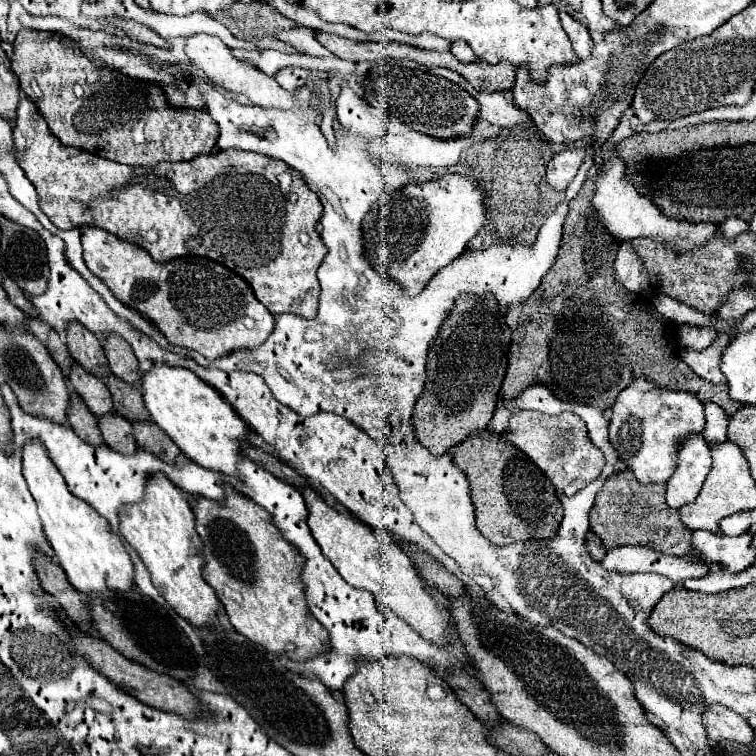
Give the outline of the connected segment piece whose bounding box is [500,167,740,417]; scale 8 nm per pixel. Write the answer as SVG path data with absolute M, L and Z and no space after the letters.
M604 167L594 169L588 179L584 181L580 193L570 201L570 211L564 223L564 237L558 251L558 257L552 269L542 279L540 287L524 305L512 305L506 309L506 323L512 329L510 351L508 351L508 365L502 381L502 395L518 395L532 383L546 385L558 399L574 401L584 405L594 405L600 409L608 409L618 393L628 387L636 377L648 377L656 385L674 391L692 391L700 397L702 403L716 403L720 405L726 415L730 417L740 405L732 403L728 397L726 385L714 385L702 381L694 375L692 369L678 357L676 345L676 331L678 325L662 315L658 315L652 303L638 303L644 301L636 293L628 291L618 279L614 271L614 259L620 249L620 241L610 233L604 233L604 225L600 225L600 217L592 209L592 191L596 189L596 181L602 175Z

